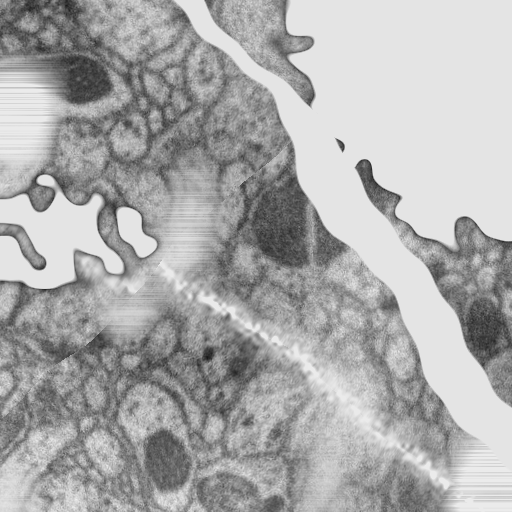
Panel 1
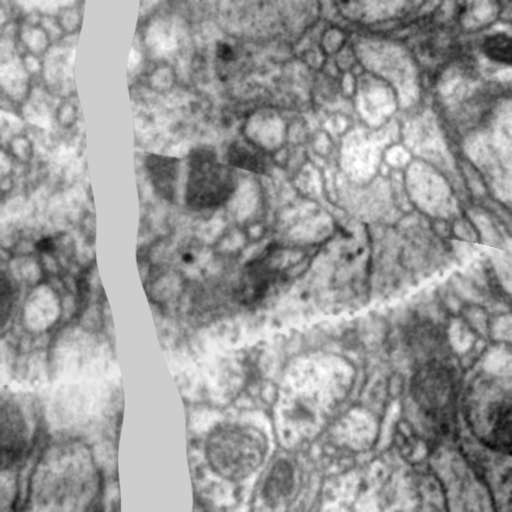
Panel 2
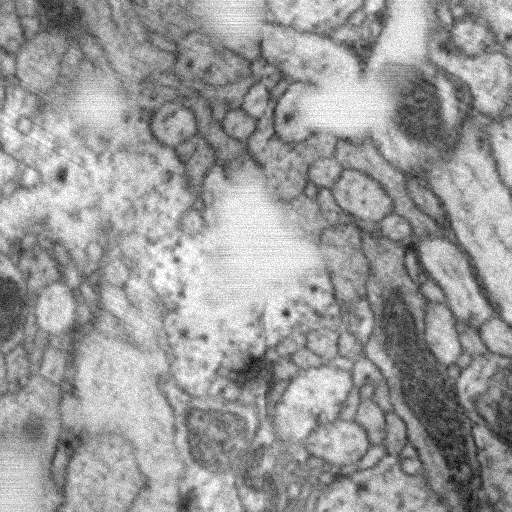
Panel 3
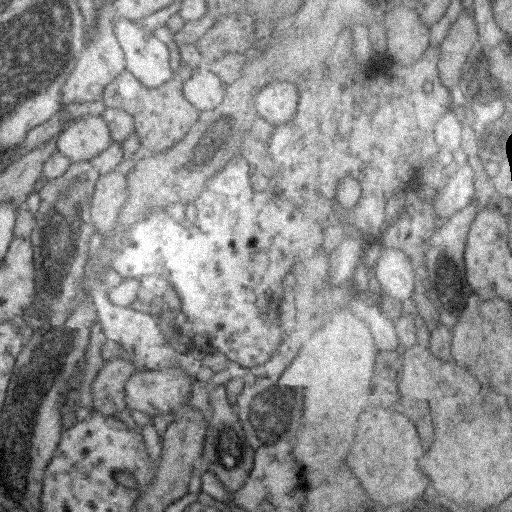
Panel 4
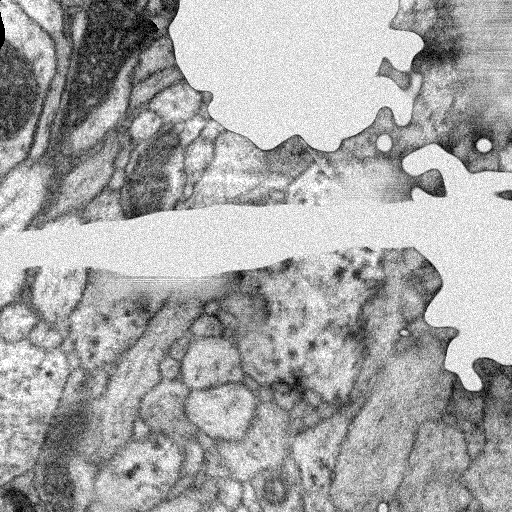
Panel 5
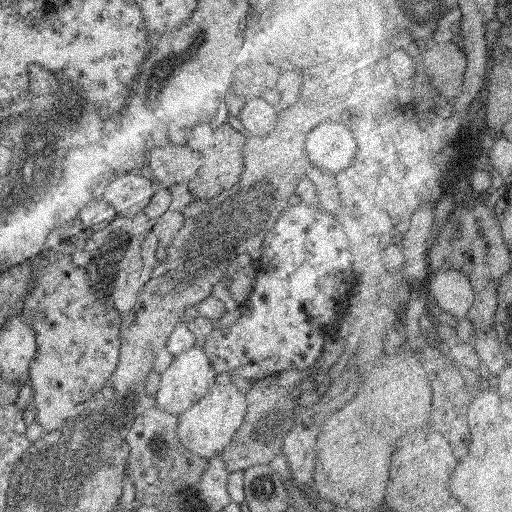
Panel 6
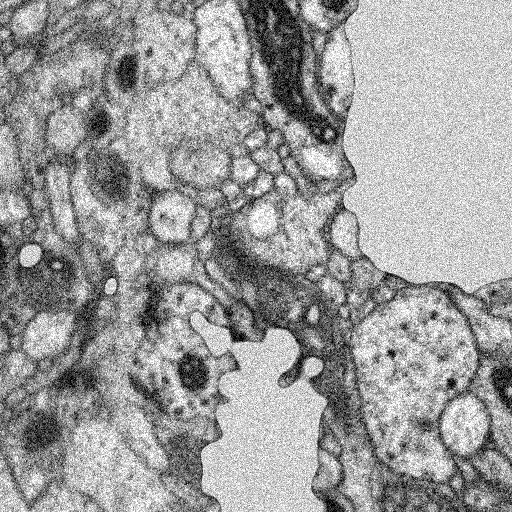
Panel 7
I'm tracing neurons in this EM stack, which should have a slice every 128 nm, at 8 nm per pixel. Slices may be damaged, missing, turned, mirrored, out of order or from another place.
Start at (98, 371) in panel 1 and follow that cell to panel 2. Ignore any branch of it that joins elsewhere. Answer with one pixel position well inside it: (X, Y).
(373, 396)

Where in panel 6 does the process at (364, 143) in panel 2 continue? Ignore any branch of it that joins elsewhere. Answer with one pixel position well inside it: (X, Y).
(214, 157)

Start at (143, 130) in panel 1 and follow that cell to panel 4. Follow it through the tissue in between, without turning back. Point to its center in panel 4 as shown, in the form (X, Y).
(147, 59)

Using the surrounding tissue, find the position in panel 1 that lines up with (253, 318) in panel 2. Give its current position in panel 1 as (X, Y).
(244, 354)

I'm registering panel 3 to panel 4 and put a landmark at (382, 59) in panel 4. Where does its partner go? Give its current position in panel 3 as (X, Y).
(66, 92)

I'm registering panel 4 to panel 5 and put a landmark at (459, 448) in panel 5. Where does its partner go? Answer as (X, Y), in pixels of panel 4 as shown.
(413, 435)

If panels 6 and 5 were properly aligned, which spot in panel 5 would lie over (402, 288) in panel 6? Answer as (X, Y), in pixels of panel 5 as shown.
(428, 284)

